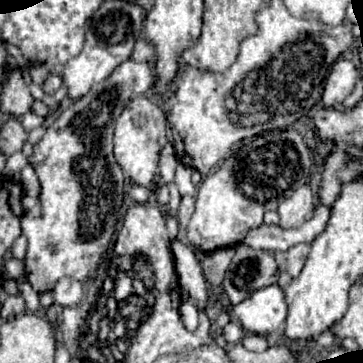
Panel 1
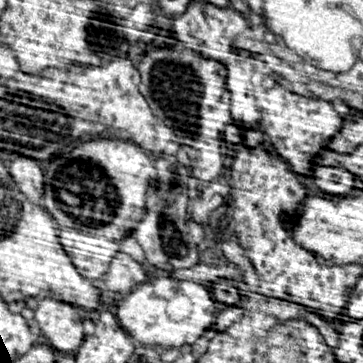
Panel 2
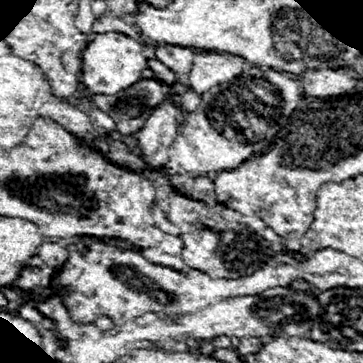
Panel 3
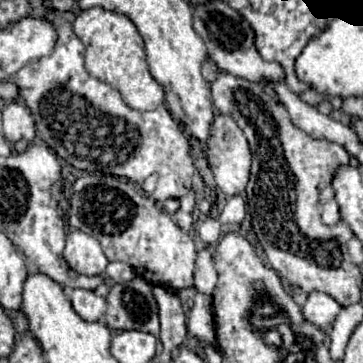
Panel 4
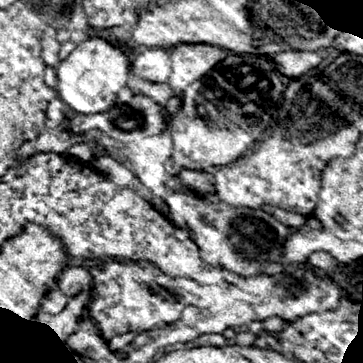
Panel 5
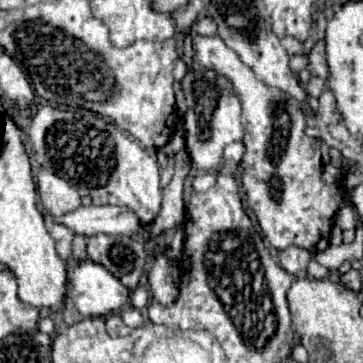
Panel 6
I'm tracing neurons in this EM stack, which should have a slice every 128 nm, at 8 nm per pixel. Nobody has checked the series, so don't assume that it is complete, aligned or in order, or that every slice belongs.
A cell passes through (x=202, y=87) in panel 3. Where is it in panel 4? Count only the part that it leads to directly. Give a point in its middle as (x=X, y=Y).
(x=84, y=253)

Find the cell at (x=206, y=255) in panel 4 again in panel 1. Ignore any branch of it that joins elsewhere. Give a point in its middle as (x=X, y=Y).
(x=187, y=268)

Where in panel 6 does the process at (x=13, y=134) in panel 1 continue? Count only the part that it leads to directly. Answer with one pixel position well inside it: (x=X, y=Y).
(x=328, y=113)

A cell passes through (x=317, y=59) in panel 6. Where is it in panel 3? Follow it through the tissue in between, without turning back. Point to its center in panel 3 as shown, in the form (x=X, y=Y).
(x=226, y=354)

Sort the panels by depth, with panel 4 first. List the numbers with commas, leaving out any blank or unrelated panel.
4, 1, 6, 3, 5, 2

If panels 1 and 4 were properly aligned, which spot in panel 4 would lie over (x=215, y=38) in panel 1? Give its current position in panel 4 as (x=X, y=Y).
(x=137, y=65)

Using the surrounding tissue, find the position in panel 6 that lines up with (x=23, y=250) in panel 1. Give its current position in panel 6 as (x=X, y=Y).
(x=334, y=224)

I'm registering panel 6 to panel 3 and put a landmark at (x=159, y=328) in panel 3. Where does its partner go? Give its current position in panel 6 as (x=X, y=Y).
(x=314, y=124)

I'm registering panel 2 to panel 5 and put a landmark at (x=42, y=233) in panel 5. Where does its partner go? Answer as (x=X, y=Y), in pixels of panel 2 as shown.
(x=321, y=242)

